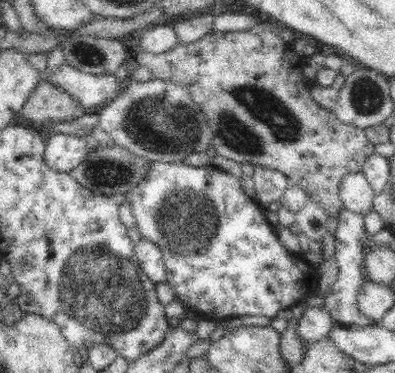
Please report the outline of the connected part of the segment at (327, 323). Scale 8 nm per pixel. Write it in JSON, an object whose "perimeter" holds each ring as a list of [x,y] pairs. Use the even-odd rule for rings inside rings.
{"perimeter":[[[308,307],[304,315],[297,321],[296,334],[301,344],[311,345],[324,337],[328,337],[334,326],[332,317],[324,308]]]}

